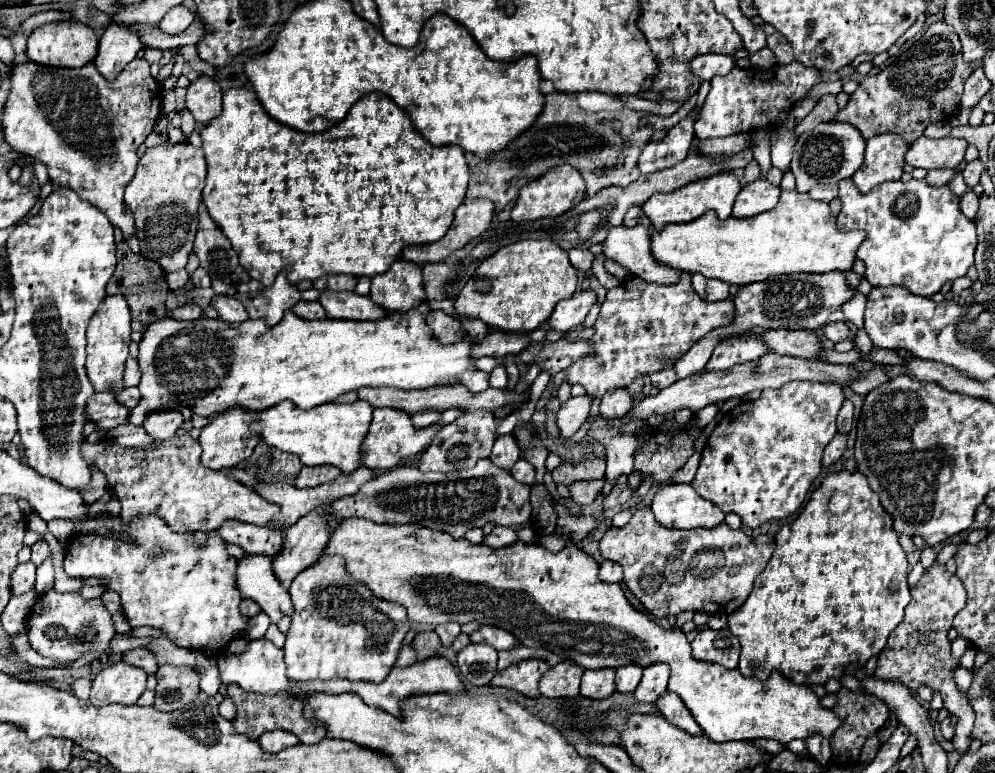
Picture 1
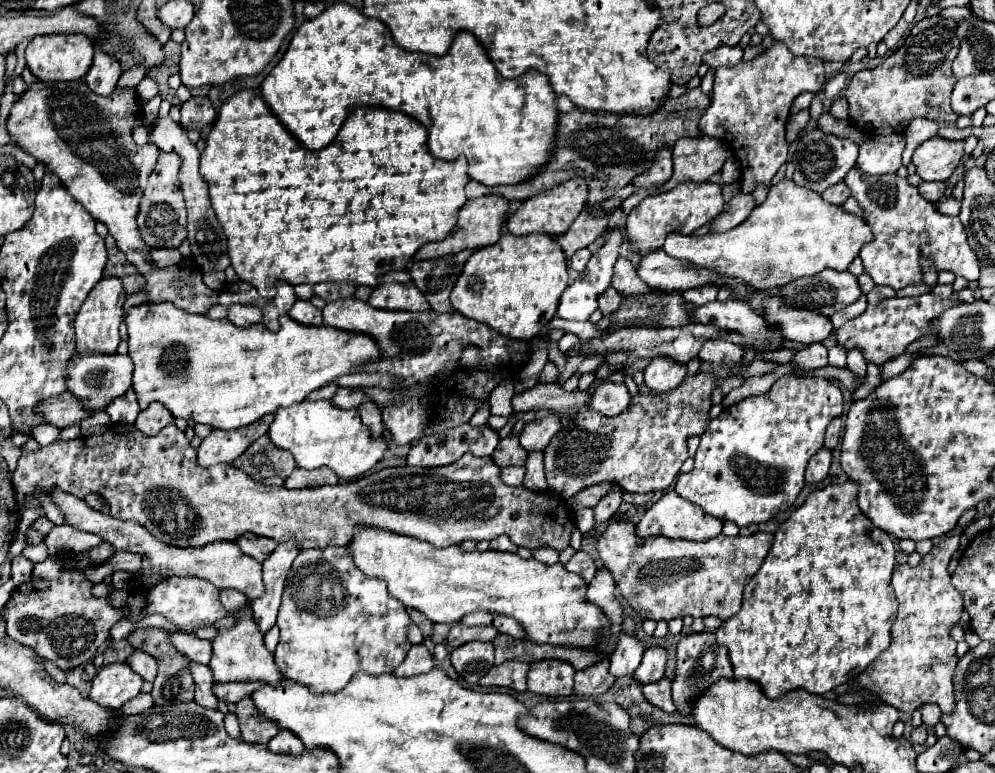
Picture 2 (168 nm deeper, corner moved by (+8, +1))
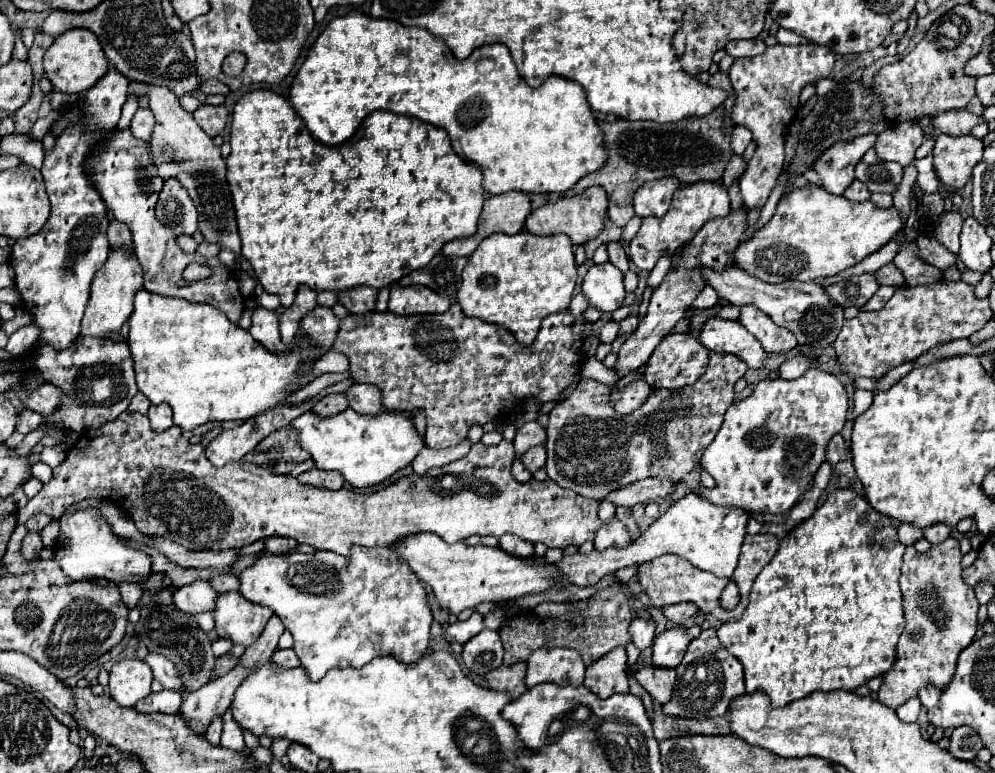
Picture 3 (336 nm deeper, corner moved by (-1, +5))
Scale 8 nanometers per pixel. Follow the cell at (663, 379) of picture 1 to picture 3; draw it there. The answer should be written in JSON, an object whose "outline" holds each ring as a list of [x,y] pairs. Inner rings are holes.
{"outline":[[[689,332],[687,334],[669,334],[661,340],[661,344],[655,348],[651,358],[645,364],[645,382],[651,388],[667,388],[667,390],[679,390],[683,386],[695,384],[703,374],[709,364],[709,350],[695,340]]]}

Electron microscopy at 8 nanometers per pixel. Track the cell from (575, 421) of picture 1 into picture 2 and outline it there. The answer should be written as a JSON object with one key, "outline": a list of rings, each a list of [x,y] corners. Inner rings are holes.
{"outline":[[[550,414],[542,420],[528,422],[520,434],[520,444],[530,450],[542,450],[548,446],[552,436],[556,436],[556,430],[560,430],[560,416]]]}

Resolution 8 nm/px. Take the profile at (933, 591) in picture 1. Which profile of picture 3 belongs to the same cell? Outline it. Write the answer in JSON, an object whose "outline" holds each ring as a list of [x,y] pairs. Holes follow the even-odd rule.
{"outline":[[[951,536],[923,554],[919,554],[915,546],[907,546],[903,554],[899,582],[907,622],[897,644],[893,668],[883,674],[883,684],[879,688],[879,702],[889,708],[899,708],[909,698],[917,696],[917,690],[927,684],[943,690],[955,674],[957,656],[975,638],[979,602],[973,588],[969,588],[961,576],[961,558],[959,540]]]}

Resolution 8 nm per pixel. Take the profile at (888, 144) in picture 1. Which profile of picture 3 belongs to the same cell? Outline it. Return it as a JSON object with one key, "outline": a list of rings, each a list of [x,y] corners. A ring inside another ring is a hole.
{"outline":[[[915,122],[891,124],[885,132],[879,134],[875,150],[883,160],[899,162],[909,166],[915,160],[915,150],[925,142],[923,130]]]}

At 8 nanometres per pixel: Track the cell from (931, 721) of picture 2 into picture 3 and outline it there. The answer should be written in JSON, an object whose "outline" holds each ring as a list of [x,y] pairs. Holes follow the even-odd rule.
{"outline":[[[925,686],[925,688],[919,688],[917,698],[919,698],[921,704],[929,710],[929,708],[935,708],[935,706],[937,706],[939,694],[941,694],[941,690],[937,690],[937,688],[933,688],[933,686]]]}

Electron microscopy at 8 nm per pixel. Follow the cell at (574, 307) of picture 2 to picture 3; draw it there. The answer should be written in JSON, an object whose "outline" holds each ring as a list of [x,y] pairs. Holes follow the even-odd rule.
{"outline":[[[611,262],[591,268],[581,286],[591,306],[597,306],[601,312],[613,312],[623,304],[623,272],[617,270]]]}

